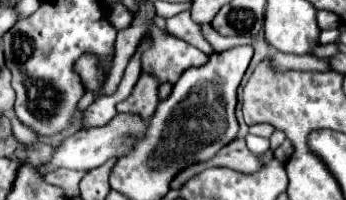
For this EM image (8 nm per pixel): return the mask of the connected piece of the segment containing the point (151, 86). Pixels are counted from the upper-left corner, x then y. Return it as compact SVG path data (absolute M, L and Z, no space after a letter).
M141 72L129 98L115 106L117 112L137 112L145 118L153 116L153 112L159 104L159 90L157 88L159 88L157 80L153 80L153 76L149 76L149 72Z

